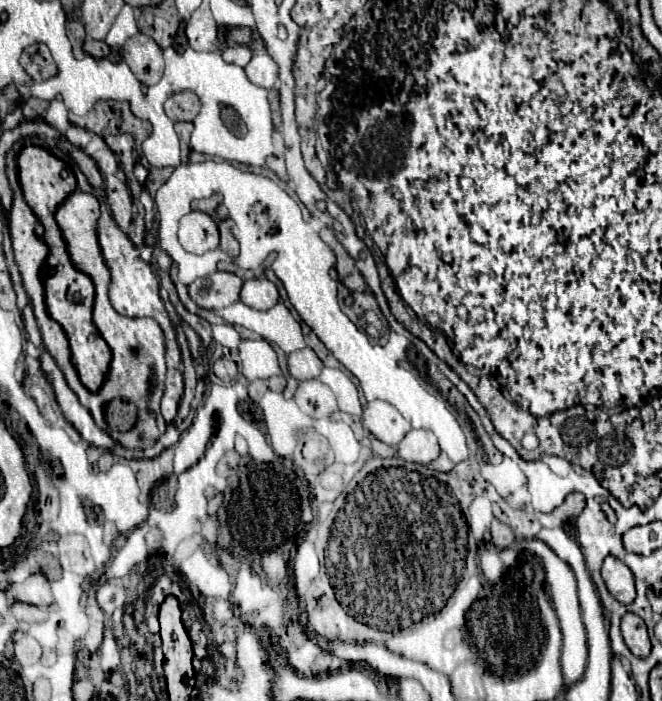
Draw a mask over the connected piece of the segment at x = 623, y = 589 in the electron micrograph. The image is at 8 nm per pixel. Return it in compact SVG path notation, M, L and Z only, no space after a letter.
M607 556L601 568L601 576L607 584L607 590L621 604L629 604L635 600L635 578L633 572L615 556Z

